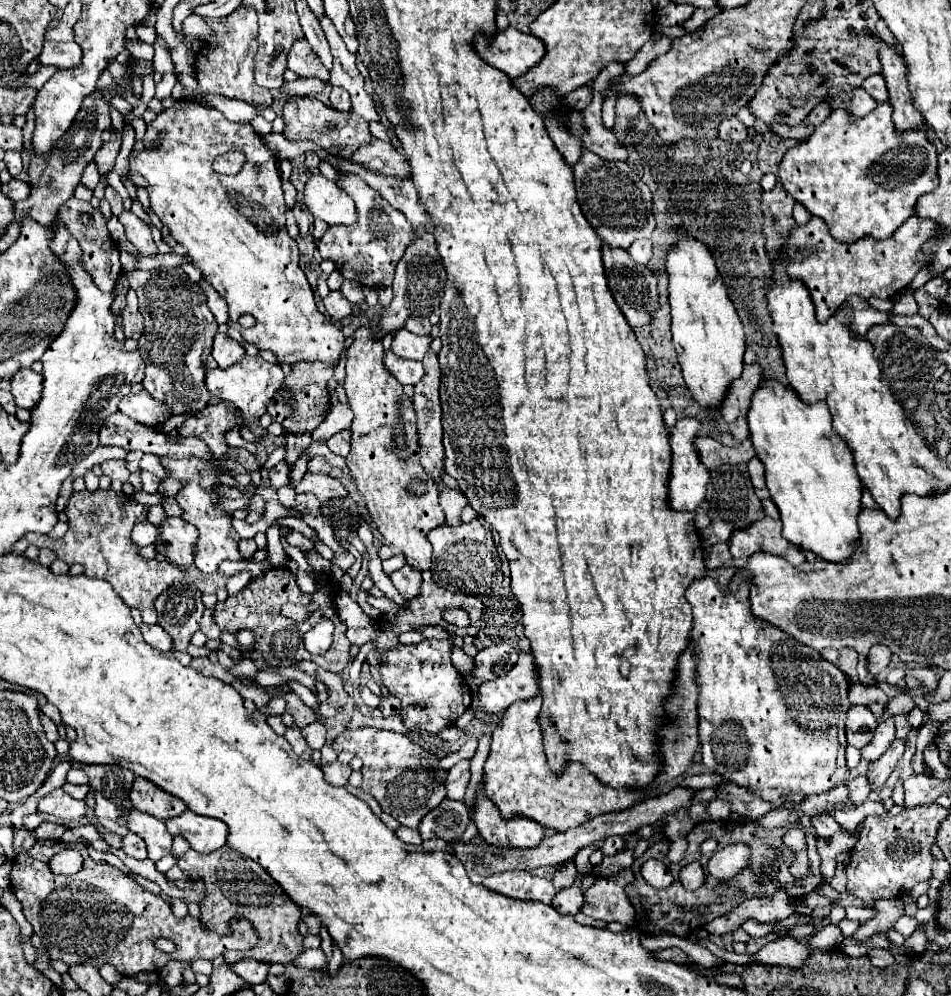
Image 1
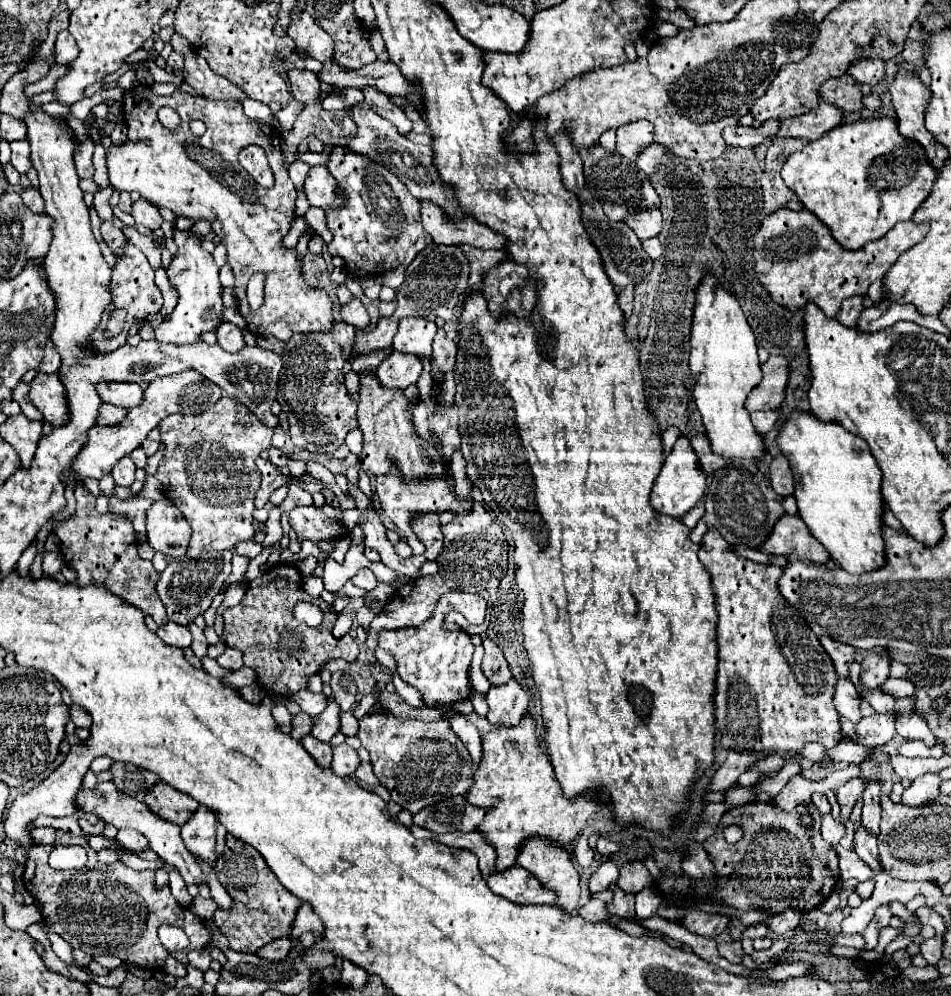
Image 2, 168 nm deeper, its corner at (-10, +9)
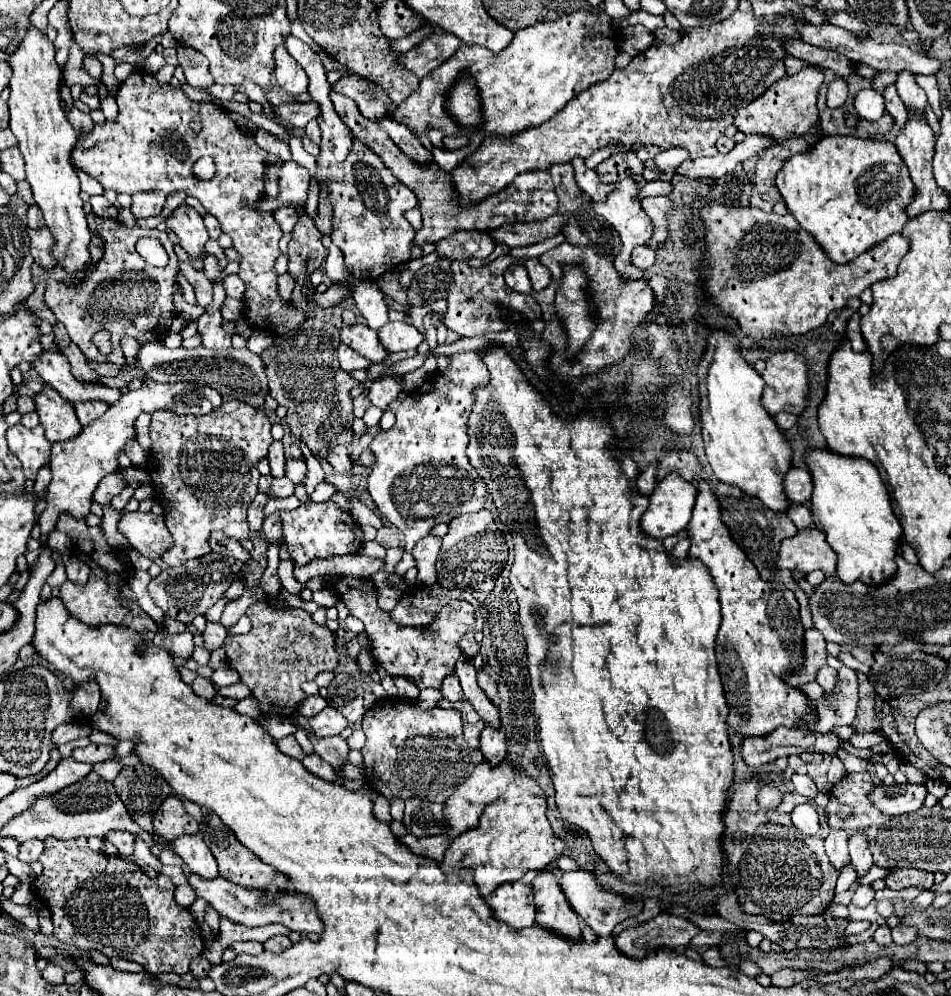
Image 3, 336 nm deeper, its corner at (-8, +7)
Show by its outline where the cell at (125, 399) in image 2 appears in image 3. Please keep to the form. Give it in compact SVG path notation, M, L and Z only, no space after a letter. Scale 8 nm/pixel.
M44 350L38 360L32 362L32 368L42 376L46 384L50 384L60 396L66 400L102 400L108 404L116 404L120 398L118 388L94 386L94 384L78 384L74 376L70 376L70 364L58 350Z

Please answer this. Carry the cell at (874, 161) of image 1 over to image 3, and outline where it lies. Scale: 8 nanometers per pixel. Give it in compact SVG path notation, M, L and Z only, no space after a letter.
M826 136L814 148L792 156L776 176L776 186L784 198L788 212L806 228L834 264L848 264L868 248L882 244L888 236L902 232L908 222L906 204L914 194L914 184L898 150L890 142L862 140L856 136Z

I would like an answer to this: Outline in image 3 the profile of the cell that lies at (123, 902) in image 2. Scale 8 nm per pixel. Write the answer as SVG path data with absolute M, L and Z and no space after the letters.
M86 838L76 840L46 840L44 854L38 858L44 866L40 878L36 878L34 888L38 890L40 900L50 908L54 934L60 942L72 944L80 950L100 950L108 958L118 956L132 962L138 962L150 974L186 974L190 962L198 958L204 950L200 928L194 922L188 908L182 908L174 900L174 882L168 876L148 878L138 870L136 864L126 862L116 856L106 856L92 852L86 844Z

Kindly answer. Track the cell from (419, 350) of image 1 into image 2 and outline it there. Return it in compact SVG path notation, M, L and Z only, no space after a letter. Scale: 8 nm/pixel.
M402 318L398 332L394 336L392 348L406 354L416 354L430 358L432 340L436 334L436 324L420 318Z

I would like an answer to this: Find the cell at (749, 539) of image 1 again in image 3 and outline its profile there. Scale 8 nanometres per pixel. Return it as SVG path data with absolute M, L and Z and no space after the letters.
M818 528L800 530L796 536L786 538L780 546L778 566L808 574L822 570L826 576L836 572L836 552L826 542L826 534Z

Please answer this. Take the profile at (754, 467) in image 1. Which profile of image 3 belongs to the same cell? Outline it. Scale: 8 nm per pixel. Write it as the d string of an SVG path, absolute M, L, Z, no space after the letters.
M792 468L786 476L784 488L786 488L792 504L810 502L810 496L812 496L812 476L810 476L810 472L804 470L804 468Z

